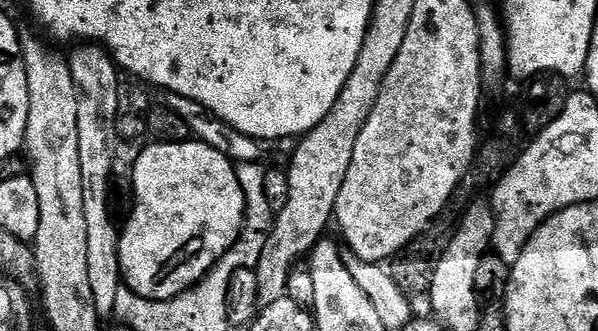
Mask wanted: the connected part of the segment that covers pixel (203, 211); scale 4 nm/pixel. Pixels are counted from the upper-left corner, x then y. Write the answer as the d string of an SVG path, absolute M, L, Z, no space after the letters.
M196 139L149 143L133 165L133 211L120 230L124 284L149 301L166 301L192 289L237 241L245 224L245 196L234 162Z

